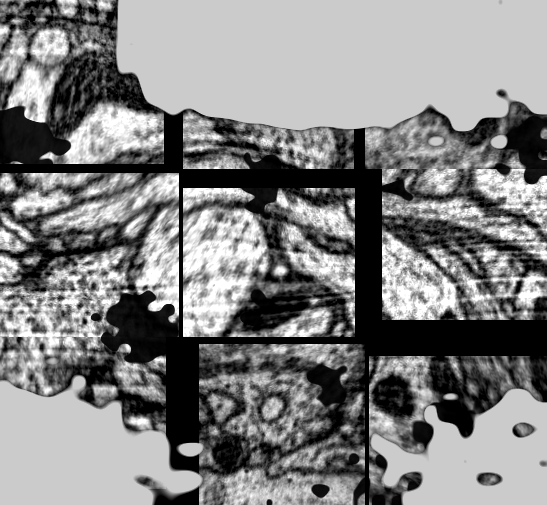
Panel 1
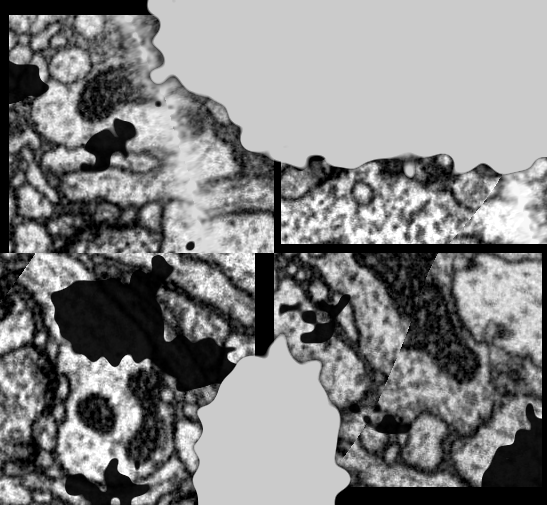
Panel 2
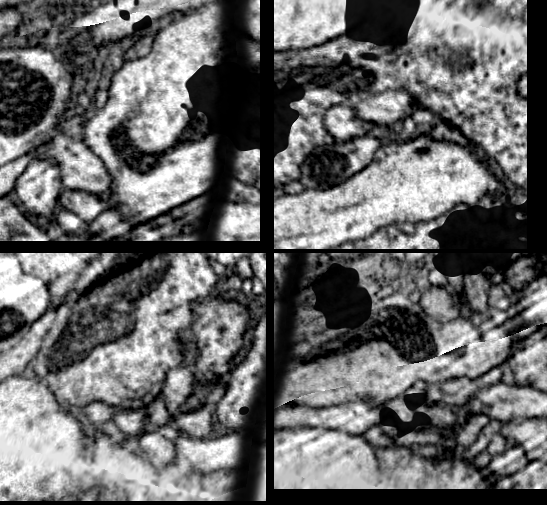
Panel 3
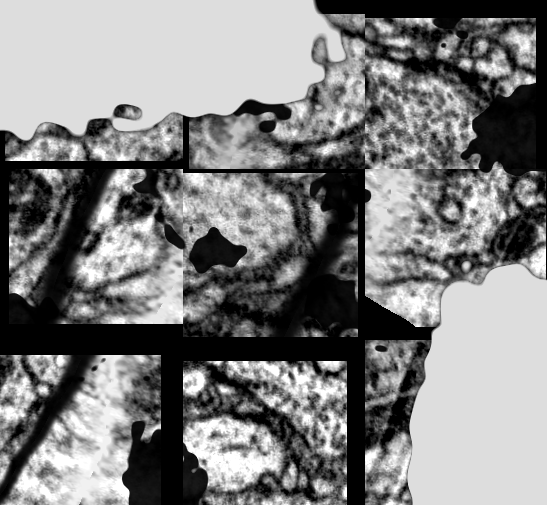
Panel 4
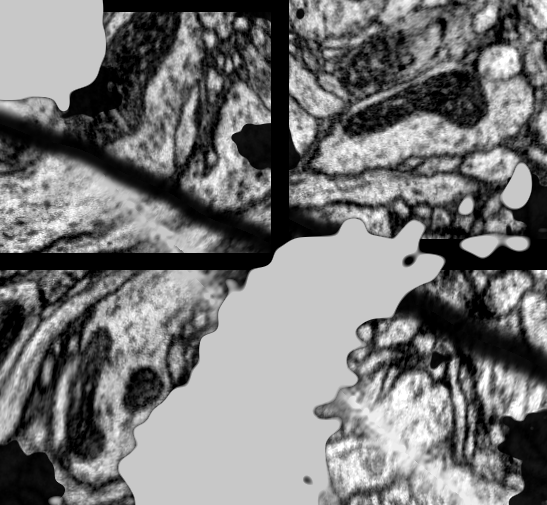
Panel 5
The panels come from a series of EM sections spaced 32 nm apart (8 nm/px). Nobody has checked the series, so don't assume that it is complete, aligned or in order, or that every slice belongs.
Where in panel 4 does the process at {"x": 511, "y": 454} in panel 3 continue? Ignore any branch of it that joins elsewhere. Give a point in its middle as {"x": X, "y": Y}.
{"x": 499, "y": 64}

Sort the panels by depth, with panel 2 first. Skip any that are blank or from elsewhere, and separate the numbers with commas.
2, 1, 5, 4, 3

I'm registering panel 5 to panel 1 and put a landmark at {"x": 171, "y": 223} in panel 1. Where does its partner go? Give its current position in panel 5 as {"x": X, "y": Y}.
{"x": 376, "y": 223}

